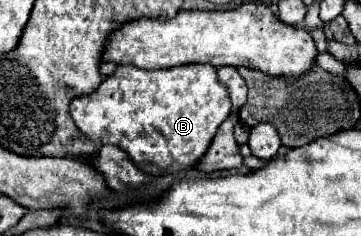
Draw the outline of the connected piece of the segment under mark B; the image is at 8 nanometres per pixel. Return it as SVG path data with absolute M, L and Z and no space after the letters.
M119 65L113 75L109 75L97 91L91 95L81 95L71 101L71 117L75 125L95 143L117 145L127 151L135 165L149 175L171 175L179 171L189 171L207 153L217 129L231 113L231 101L227 89L217 79L217 69L211 65L179 65L161 71L143 71L131 65Z

